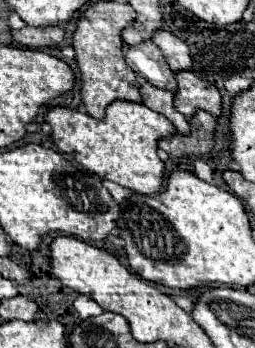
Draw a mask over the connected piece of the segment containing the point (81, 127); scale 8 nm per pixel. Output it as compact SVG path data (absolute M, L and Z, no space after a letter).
M112 102L104 118L92 118L86 112L50 106L44 120L52 128L52 142L64 154L70 154L78 164L108 178L138 194L154 194L162 186L164 162L156 154L156 142L162 136L174 134L174 126L158 112L140 102Z

